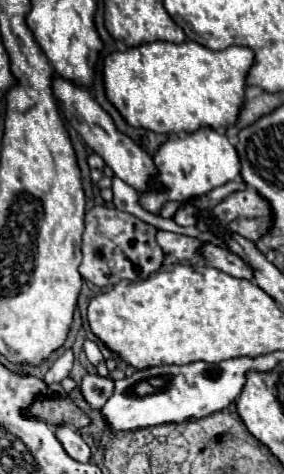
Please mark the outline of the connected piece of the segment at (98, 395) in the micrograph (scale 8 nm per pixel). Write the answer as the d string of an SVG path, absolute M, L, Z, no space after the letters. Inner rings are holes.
M87 374L81 382L81 390L91 408L103 408L103 404L111 398L111 392L115 390L115 384L111 378L103 378L99 374Z

